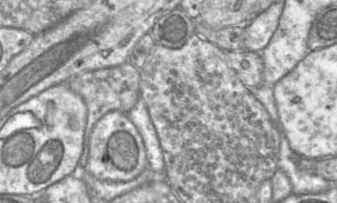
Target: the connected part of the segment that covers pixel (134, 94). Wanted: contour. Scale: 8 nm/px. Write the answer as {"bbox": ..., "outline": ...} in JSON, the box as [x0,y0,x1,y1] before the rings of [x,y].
{"bbox":[66,62,140,179],"outline":[[[125,62],[118,66],[83,72],[66,82],[67,86],[84,101],[87,107],[87,122],[84,131],[83,152],[72,173],[82,179],[89,153],[89,139],[94,125],[110,111],[120,111],[127,114],[139,99],[140,70]]]}

